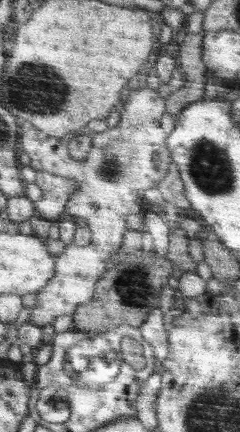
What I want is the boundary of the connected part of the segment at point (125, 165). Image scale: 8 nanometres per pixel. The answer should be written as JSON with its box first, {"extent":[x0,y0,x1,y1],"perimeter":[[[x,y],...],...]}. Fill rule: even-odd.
{"extent":[23,86,175,329],"perimeter":[[[147,86],[140,88],[138,90],[135,90],[129,98],[124,103],[123,110],[120,112],[120,121],[117,123],[115,127],[108,127],[107,130],[104,130],[103,132],[100,133],[95,133],[91,132],[91,137],[92,137],[92,145],[91,148],[88,150],[88,153],[85,155],[85,158],[83,160],[75,160],[74,157],[72,157],[69,154],[69,151],[67,149],[68,145],[68,140],[69,136],[62,136],[61,138],[55,138],[53,136],[49,136],[46,134],[46,132],[43,132],[42,130],[37,130],[35,126],[31,126],[29,122],[23,126],[23,148],[24,152],[29,156],[31,159],[30,161],[30,166],[32,166],[36,172],[50,172],[51,174],[55,174],[57,176],[62,176],[63,178],[68,178],[69,180],[76,180],[78,182],[78,189],[74,190],[74,194],[71,194],[69,200],[66,202],[65,205],[65,215],[70,215],[71,217],[75,218],[80,216],[83,218],[83,220],[86,220],[88,227],[90,228],[90,232],[92,233],[92,241],[90,242],[89,245],[79,247],[73,243],[70,243],[69,245],[66,246],[65,252],[63,254],[59,254],[57,258],[57,264],[58,266],[55,268],[55,277],[50,281],[49,284],[45,288],[43,288],[42,291],[37,293],[37,302],[35,300],[35,306],[33,309],[31,309],[31,314],[30,314],[30,322],[29,324],[33,326],[37,326],[40,329],[42,327],[45,327],[47,325],[53,325],[53,322],[57,319],[59,316],[64,316],[64,315],[70,315],[73,316],[75,313],[75,310],[79,307],[79,304],[89,302],[92,300],[93,294],[95,293],[96,285],[97,282],[103,278],[103,273],[110,268],[110,266],[115,266],[115,265],[108,265],[107,262],[110,260],[113,255],[117,254],[117,251],[119,250],[121,243],[123,243],[123,236],[125,236],[125,231],[127,229],[127,224],[126,224],[126,218],[129,216],[129,214],[139,214],[143,213],[147,210],[149,210],[150,205],[149,202],[143,197],[145,190],[147,188],[155,188],[160,182],[166,178],[168,175],[168,168],[170,168],[170,162],[172,159],[170,158],[170,149],[167,148],[167,140],[169,139],[170,132],[173,130],[173,126],[175,126],[175,118],[171,116],[171,112],[168,112],[167,110],[167,100],[165,98],[161,97],[159,95],[159,91],[157,89],[151,89]]]}

